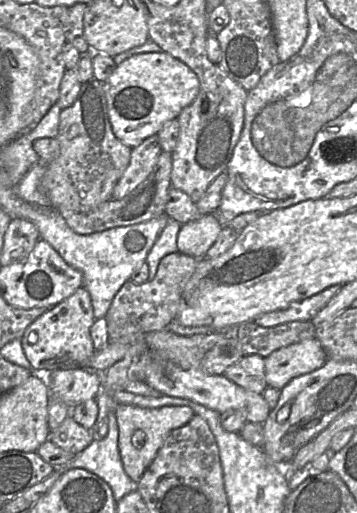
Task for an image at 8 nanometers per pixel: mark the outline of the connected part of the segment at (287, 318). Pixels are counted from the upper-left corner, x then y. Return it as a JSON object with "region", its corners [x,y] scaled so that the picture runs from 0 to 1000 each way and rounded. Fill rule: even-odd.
{"region":[[[927,558],[868,581],[826,589],[798,602],[742,610],[720,618],[711,628],[731,637],[770,637],[821,626],[871,626],[922,591],[955,558]]]}

